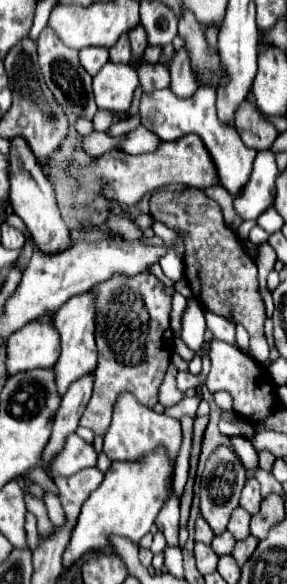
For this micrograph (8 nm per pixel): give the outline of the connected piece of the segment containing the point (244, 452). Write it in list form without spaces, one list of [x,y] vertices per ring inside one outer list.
[[[233,437],[230,440],[243,466],[251,471],[259,470],[258,452],[254,449],[251,442],[240,437]]]

